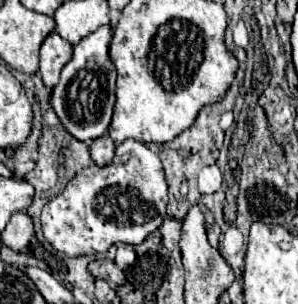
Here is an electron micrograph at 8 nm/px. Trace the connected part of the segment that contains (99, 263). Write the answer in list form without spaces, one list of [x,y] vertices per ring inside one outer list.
[[[106,258],[94,260],[94,262],[88,266],[88,270],[90,270],[90,274],[92,274],[94,278],[102,278],[102,280],[106,280],[106,282],[110,282],[110,284],[116,284],[116,286],[120,286],[120,284],[126,282],[124,272],[122,272],[112,260],[106,260]]]

